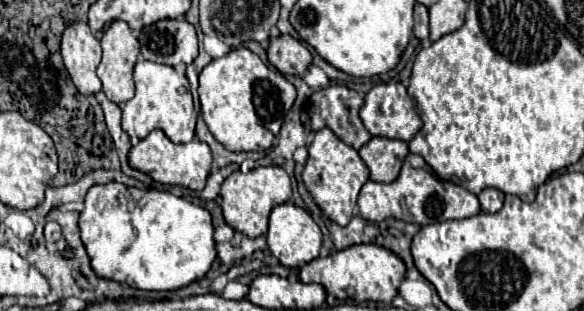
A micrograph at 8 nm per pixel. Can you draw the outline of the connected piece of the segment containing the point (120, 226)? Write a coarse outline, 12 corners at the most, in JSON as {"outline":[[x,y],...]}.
{"outline":[[93,185],[79,231],[97,277],[177,291],[215,261],[209,211]]}

